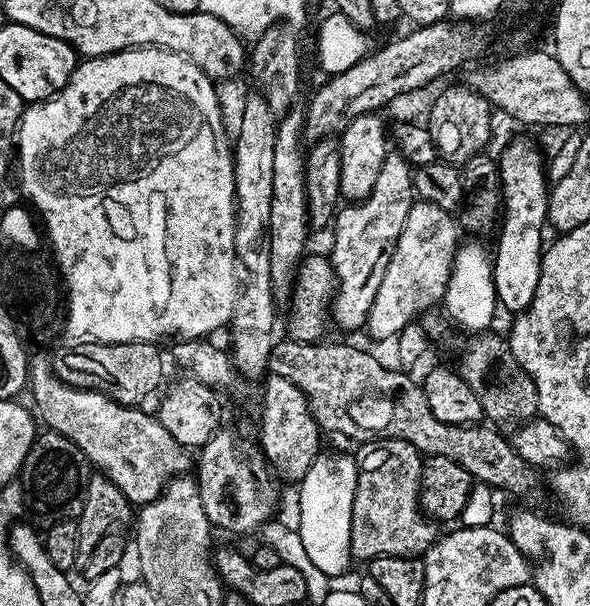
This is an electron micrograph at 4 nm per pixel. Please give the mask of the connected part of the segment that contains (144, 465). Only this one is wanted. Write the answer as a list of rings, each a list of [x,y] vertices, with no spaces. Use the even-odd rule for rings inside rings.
[[[42,351],[35,353],[38,354],[35,357],[33,354],[28,361],[28,394],[34,400],[33,408],[41,424],[43,421],[49,432],[72,439],[84,451],[91,466],[120,487],[131,506],[141,507],[155,501],[174,478],[191,472],[191,450],[176,443],[164,431],[157,416],[149,417],[142,407],[120,405],[94,389],[77,389],[64,383],[54,374],[51,358],[45,357]]]

